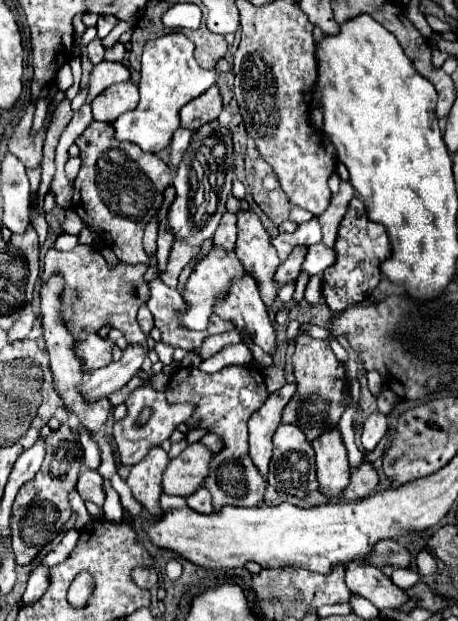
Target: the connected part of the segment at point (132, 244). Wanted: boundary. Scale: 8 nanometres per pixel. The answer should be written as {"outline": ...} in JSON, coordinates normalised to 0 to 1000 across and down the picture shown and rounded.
{"outline":[[[201,196],[166,225],[175,238],[179,271],[162,290],[157,338],[201,367],[227,396],[277,425],[314,424],[336,432],[341,412],[325,412],[312,399],[319,357],[354,329],[354,309],[376,296],[367,267],[341,251],[310,245],[297,232],[249,225],[240,196]]]}

